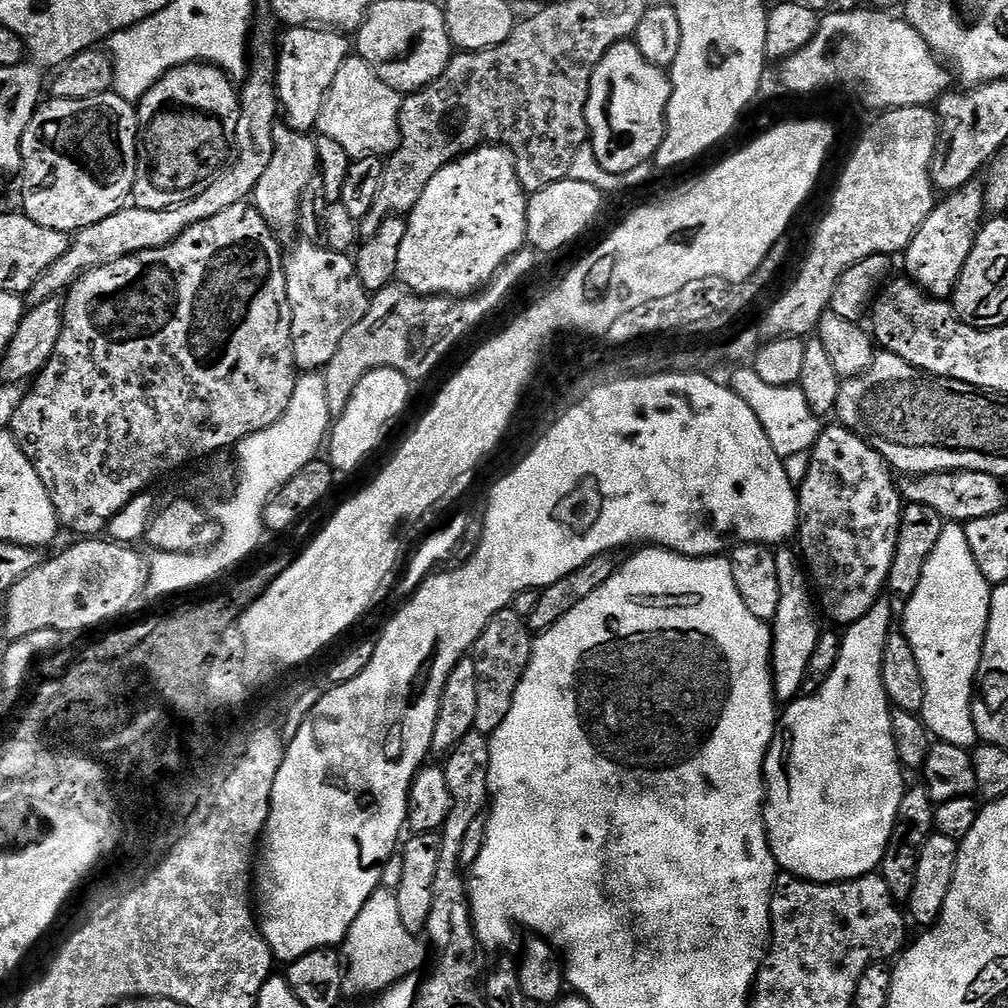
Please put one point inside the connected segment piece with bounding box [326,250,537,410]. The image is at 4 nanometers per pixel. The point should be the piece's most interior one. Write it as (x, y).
(402, 329)

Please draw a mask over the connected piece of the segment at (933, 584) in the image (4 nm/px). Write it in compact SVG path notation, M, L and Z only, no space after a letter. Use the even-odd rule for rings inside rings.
M945 523L942 538L930 554L922 570L922 578L912 596L907 597L904 608L904 628L912 648L916 651L916 660L920 663L924 688L928 692L927 711L932 711L932 724L941 741L945 744L962 746L969 750L978 744L978 716L972 713L972 696L978 692L980 662L984 658L984 639L988 633L988 619L992 605L993 585L984 576L968 541L968 530L963 523Z

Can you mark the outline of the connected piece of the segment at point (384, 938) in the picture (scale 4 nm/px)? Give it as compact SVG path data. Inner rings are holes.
M381 886L377 888L374 895L371 896L371 898L369 898L366 903L364 903L364 908L358 914L356 921L354 921L354 923L350 926L348 938L342 945L342 955L346 961L346 980L350 985L351 991L353 988L353 990L356 992L372 992L368 994L379 994L384 992L385 989L389 988L390 985L396 984L399 980L403 980L405 976L413 975L413 973L417 971L415 968L420 968L424 964L424 948L416 940L419 940L417 933L408 929L408 921L405 920L404 915L402 914L402 910L398 904L398 898L396 897L395 891L393 891L391 887L387 888L387 886Z

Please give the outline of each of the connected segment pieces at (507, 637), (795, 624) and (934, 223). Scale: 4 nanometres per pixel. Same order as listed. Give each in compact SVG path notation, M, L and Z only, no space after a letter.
M512 606L501 608L493 616L486 631L477 641L477 653L482 654L477 661L481 672L478 711L475 719L475 731L491 736L500 728L502 722L513 708L513 698L520 679L528 668L532 657L534 636L527 619Z
M780 560L780 585L782 598L774 621L773 675L776 677L777 699L791 702L801 695L808 664L822 635L822 628L816 625L816 612L812 609L814 596L804 585L804 576L792 560Z
M971 182L956 191L949 191L908 243L907 275L933 298L948 298L955 293L966 258L970 258L970 250L976 245L976 234L986 216L986 188L983 183L978 183Z

